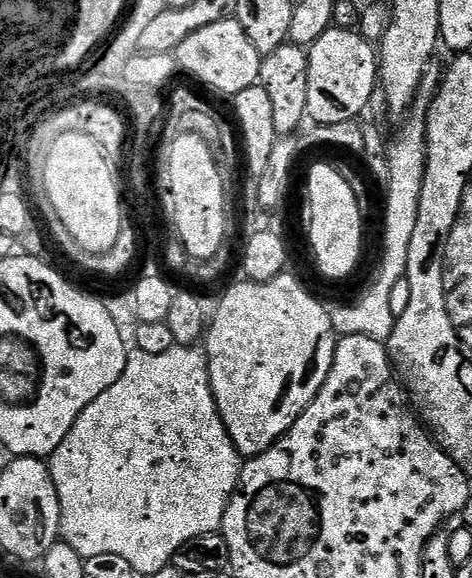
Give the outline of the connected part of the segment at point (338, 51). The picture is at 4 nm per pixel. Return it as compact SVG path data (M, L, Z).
M332 26L308 47L307 116L314 125L337 125L360 117L379 84L378 53L372 46L358 31Z

